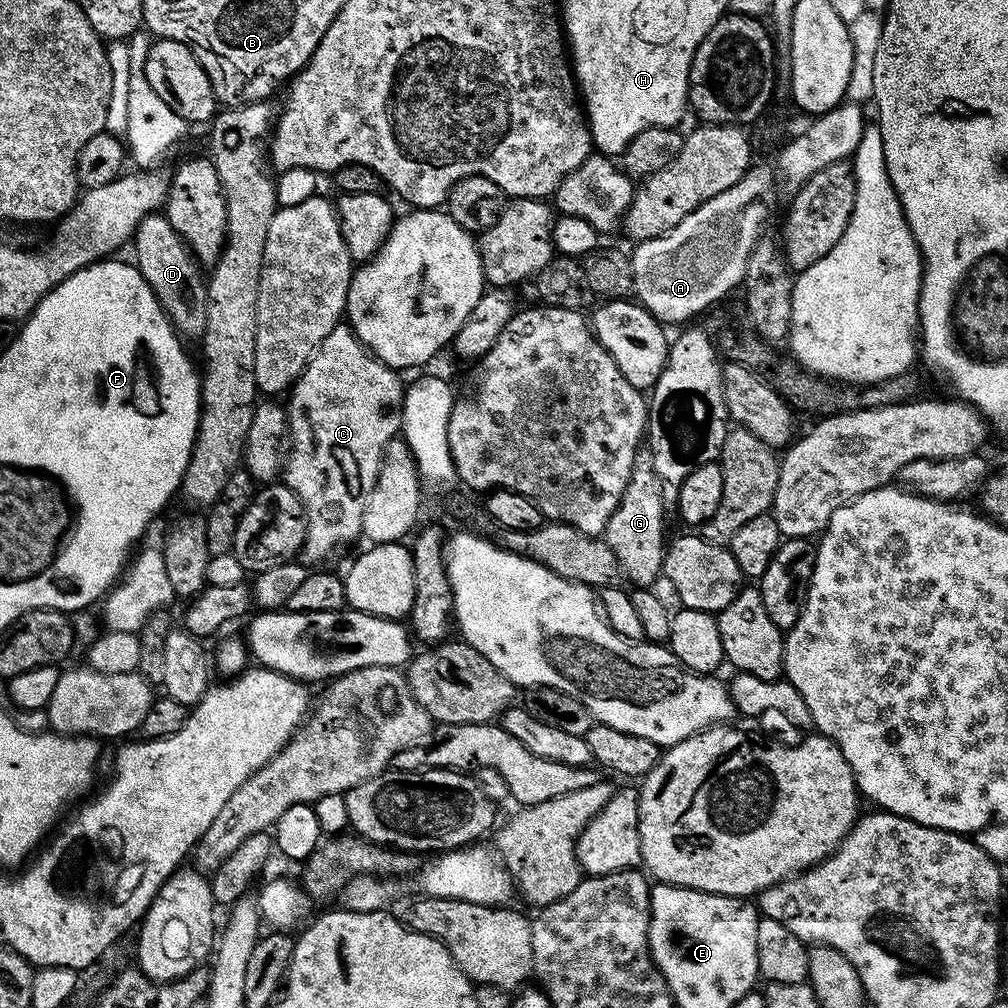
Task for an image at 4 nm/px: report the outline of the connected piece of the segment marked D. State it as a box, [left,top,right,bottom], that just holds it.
[135,214,208,341]

